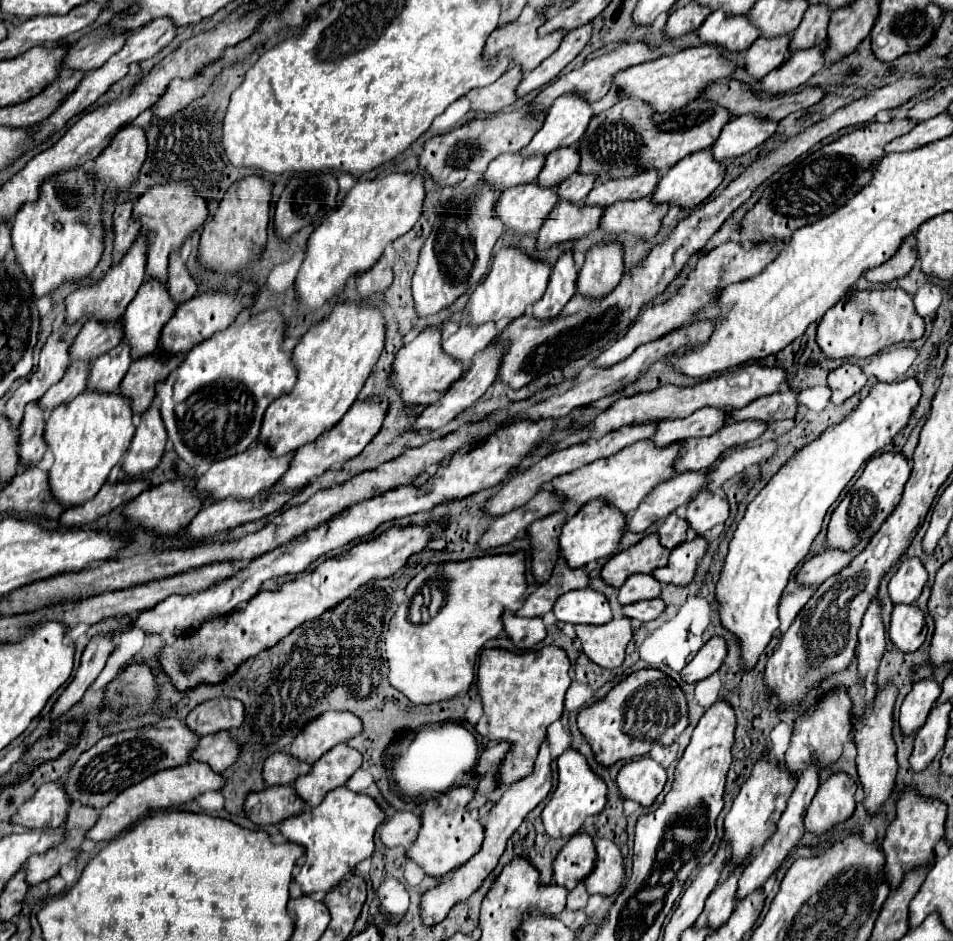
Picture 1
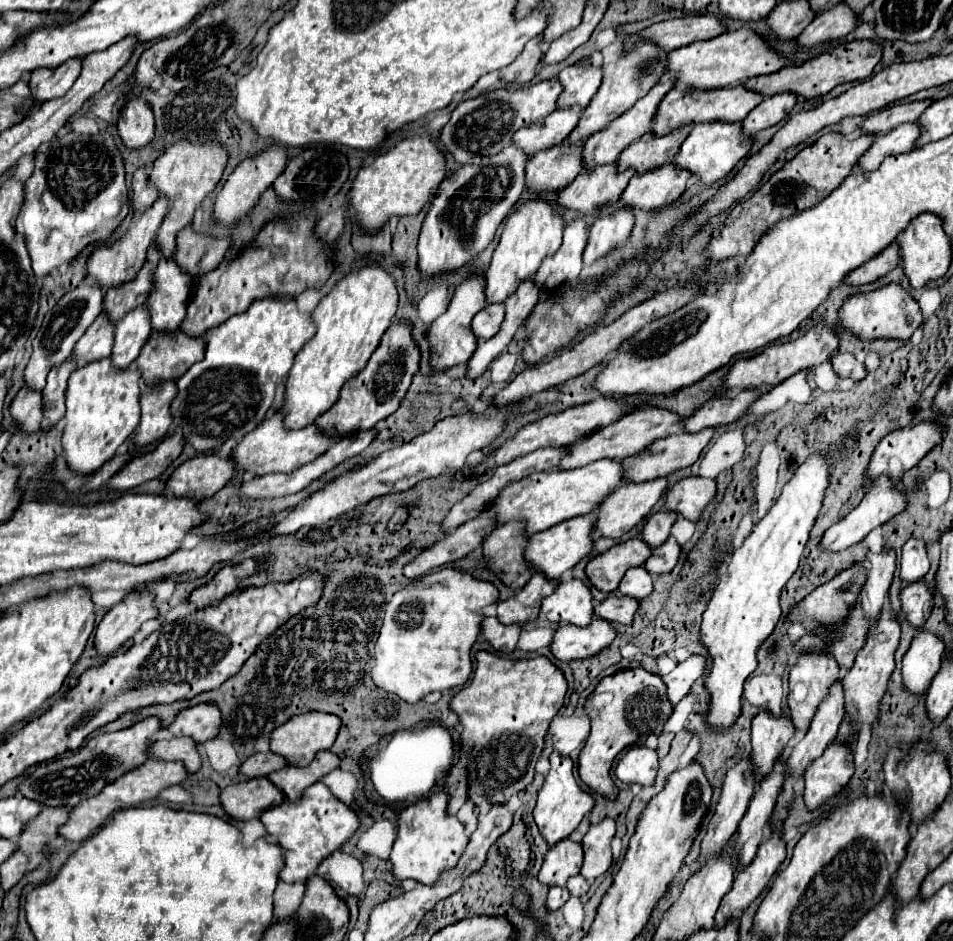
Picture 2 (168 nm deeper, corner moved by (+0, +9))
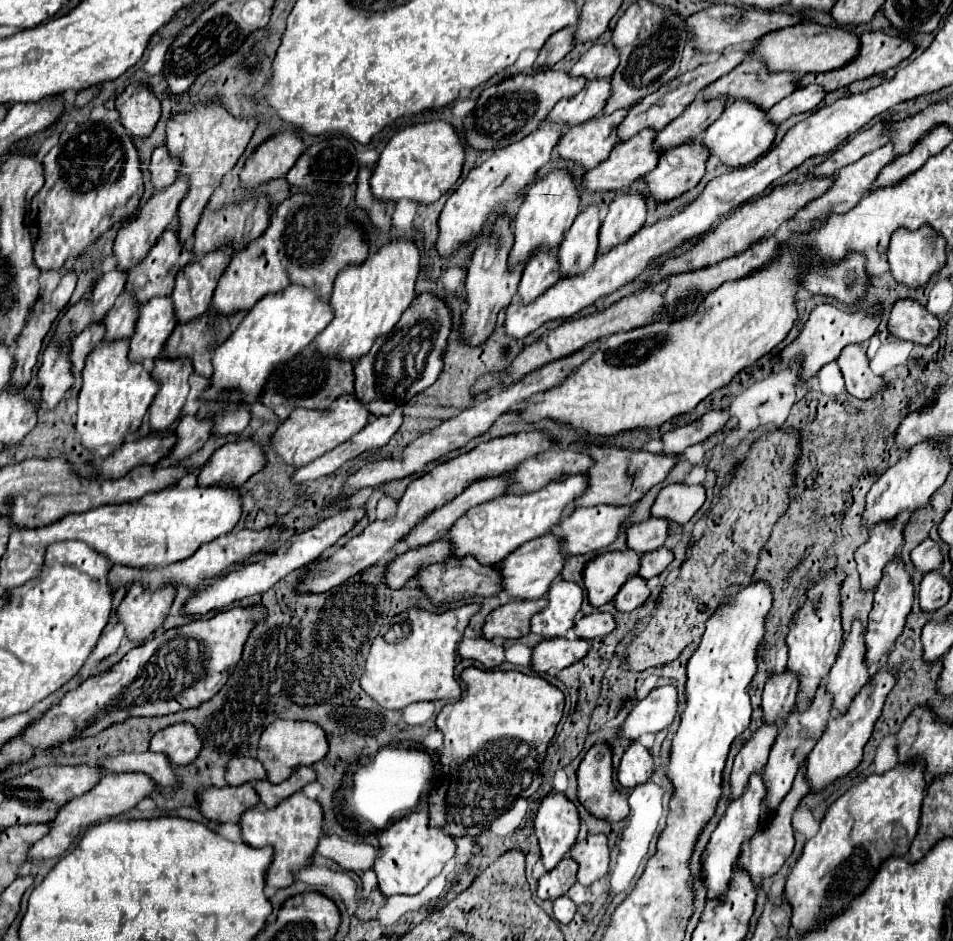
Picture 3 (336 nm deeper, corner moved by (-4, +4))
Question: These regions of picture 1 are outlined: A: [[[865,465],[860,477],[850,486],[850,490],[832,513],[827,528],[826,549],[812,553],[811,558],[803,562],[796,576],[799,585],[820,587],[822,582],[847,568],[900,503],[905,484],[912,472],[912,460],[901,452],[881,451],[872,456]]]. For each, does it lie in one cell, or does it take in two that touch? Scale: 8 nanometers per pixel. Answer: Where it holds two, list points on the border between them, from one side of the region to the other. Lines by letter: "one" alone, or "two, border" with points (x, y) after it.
A: two, border (867, 540), (863, 538), (847, 550), (827, 547)

